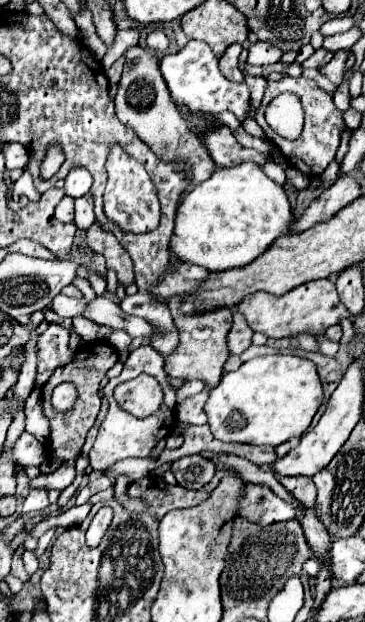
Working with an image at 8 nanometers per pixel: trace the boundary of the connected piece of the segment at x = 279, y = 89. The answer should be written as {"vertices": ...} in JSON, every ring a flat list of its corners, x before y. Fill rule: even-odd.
{"vertices":[[284,78,284,80,280,80,280,82,268,82,268,88,266,88,266,94,264,94,264,98,262,98,262,102,260,102,260,108,258,108,258,124,262,126,262,130,264,130,264,134,280,148,280,152,282,152,282,156,292,164,292,166,296,166,296,168,300,168,306,176,320,176,326,168,328,168,328,164,334,160,334,156,336,156,336,150,338,150,338,146,340,146,340,138,342,138,342,134,344,134,344,130,348,130,348,126,346,126,346,122,344,122,344,118,342,118,342,112,334,106,334,92,326,92,326,90,322,90,314,80,306,80,306,78],[282,92,292,92,292,94,296,94,296,96,300,96,300,100,302,100,302,106,304,106,304,130,302,130,302,134,296,138,296,140,286,140,286,138,282,138,282,136,278,136,268,124,266,124,266,120,264,120,264,110,266,110,266,106,268,106,268,102,274,98,274,96,278,96,278,94,282,94]]}

